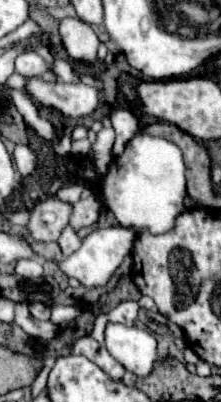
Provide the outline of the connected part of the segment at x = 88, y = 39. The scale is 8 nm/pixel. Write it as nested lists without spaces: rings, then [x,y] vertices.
[[[63,18],[59,36],[71,58],[81,62],[93,62],[97,58],[97,48],[101,42],[89,24],[77,18]]]

